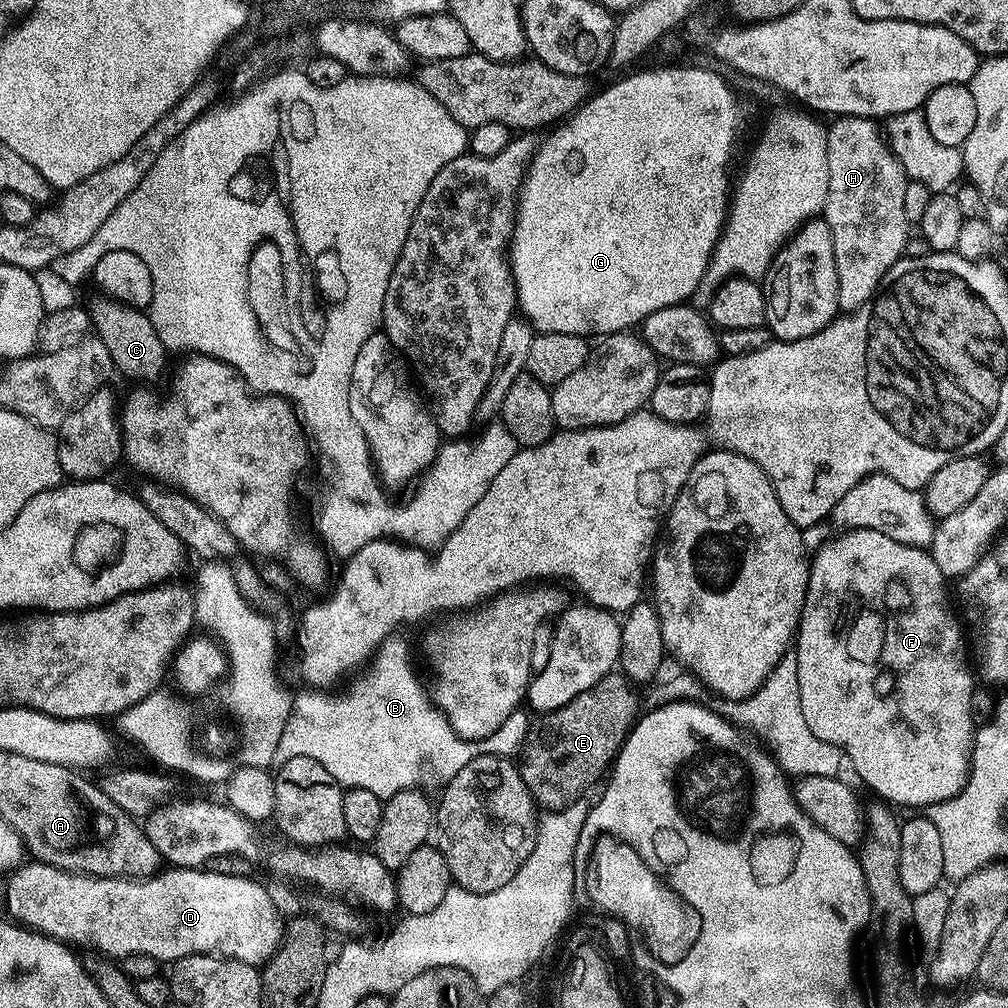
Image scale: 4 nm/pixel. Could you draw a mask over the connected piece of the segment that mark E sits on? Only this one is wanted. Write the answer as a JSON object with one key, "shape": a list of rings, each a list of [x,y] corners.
{"shape":[[[613,670],[596,683],[590,690],[582,690],[566,706],[555,708],[553,712],[537,715],[529,723],[528,733],[524,739],[524,747],[518,753],[518,767],[522,782],[530,790],[533,800],[544,810],[559,810],[569,808],[577,803],[580,796],[600,775],[611,769],[616,755],[620,753],[620,747],[624,745],[642,712],[642,696],[636,693],[633,681],[629,680],[623,672]]]}

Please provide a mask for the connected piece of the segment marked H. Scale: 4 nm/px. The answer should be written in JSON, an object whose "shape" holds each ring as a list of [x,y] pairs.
{"shape":[[[841,116],[833,119],[827,125],[826,131],[828,133],[828,165],[830,166],[830,186],[826,190],[826,206],[822,213],[822,219],[830,226],[830,234],[834,238],[834,262],[838,270],[838,306],[840,312],[844,314],[851,314],[857,308],[861,308],[863,304],[869,303],[879,293],[881,284],[884,283],[884,275],[895,266],[898,261],[904,256],[904,247],[910,235],[910,225],[906,220],[905,215],[905,195],[906,188],[910,181],[907,173],[904,172],[903,166],[900,165],[898,158],[889,147],[888,141],[881,136],[878,131],[876,133],[875,119],[866,116]]]}

